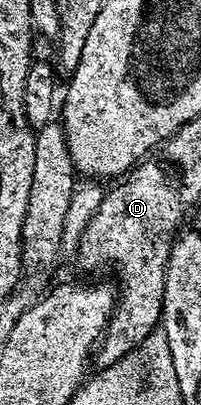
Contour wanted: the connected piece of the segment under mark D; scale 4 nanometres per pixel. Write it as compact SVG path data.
M152 159L137 164L123 180L113 184L116 186L112 190L109 188L105 192L94 219L90 219L80 240L78 258L82 268L100 269L103 265L113 265L120 276L116 310L104 328L102 344L94 353L95 364L98 363L100 369L118 363L137 349L161 324L168 257L174 234L185 224L180 218L180 201L176 201L176 193L164 189L167 178L166 169L155 165Z

